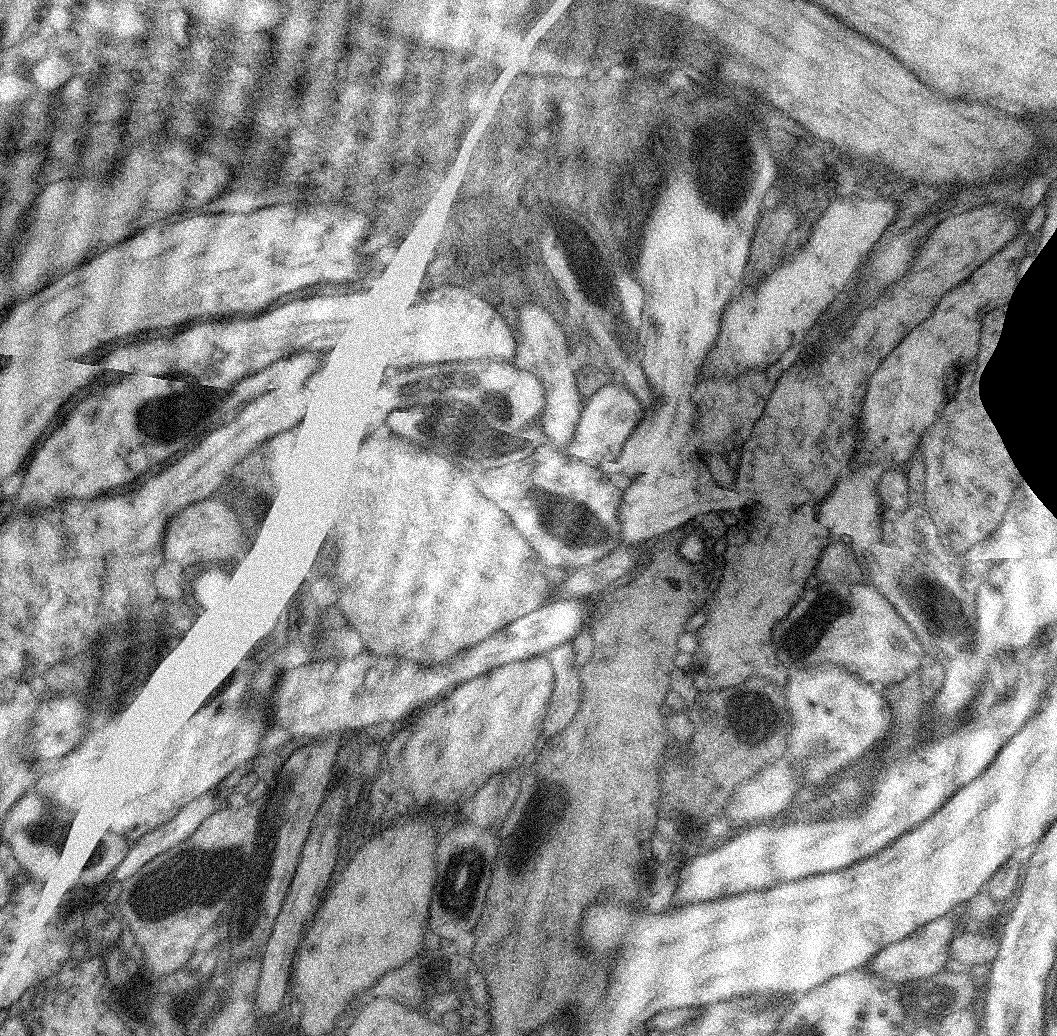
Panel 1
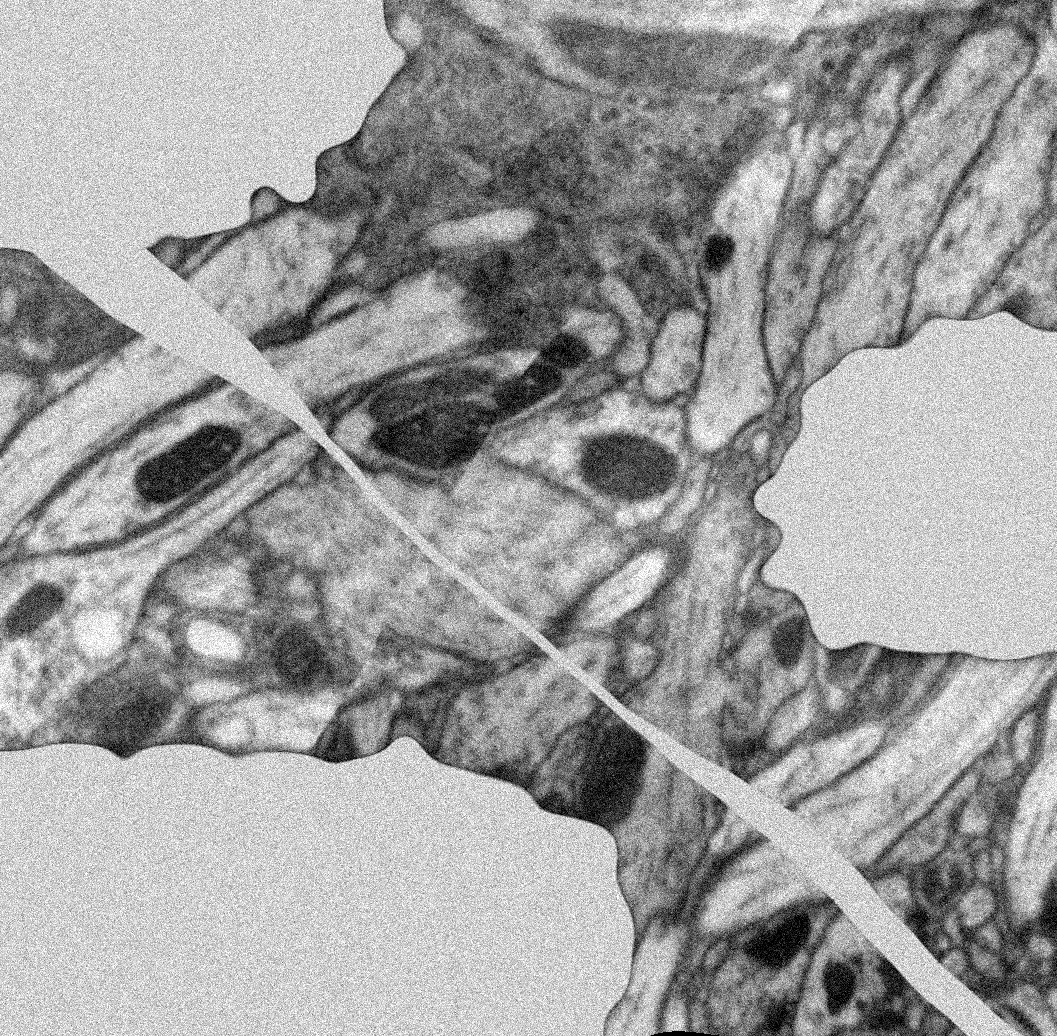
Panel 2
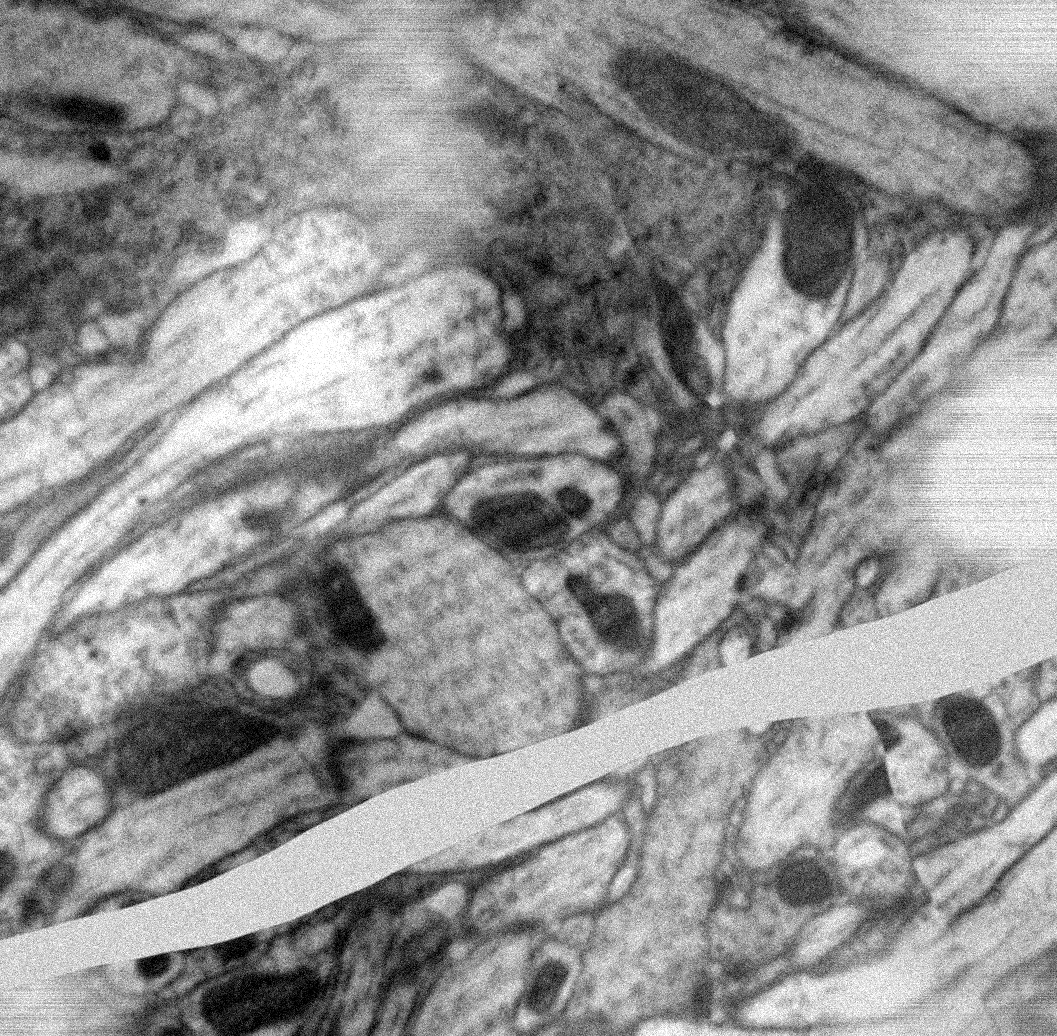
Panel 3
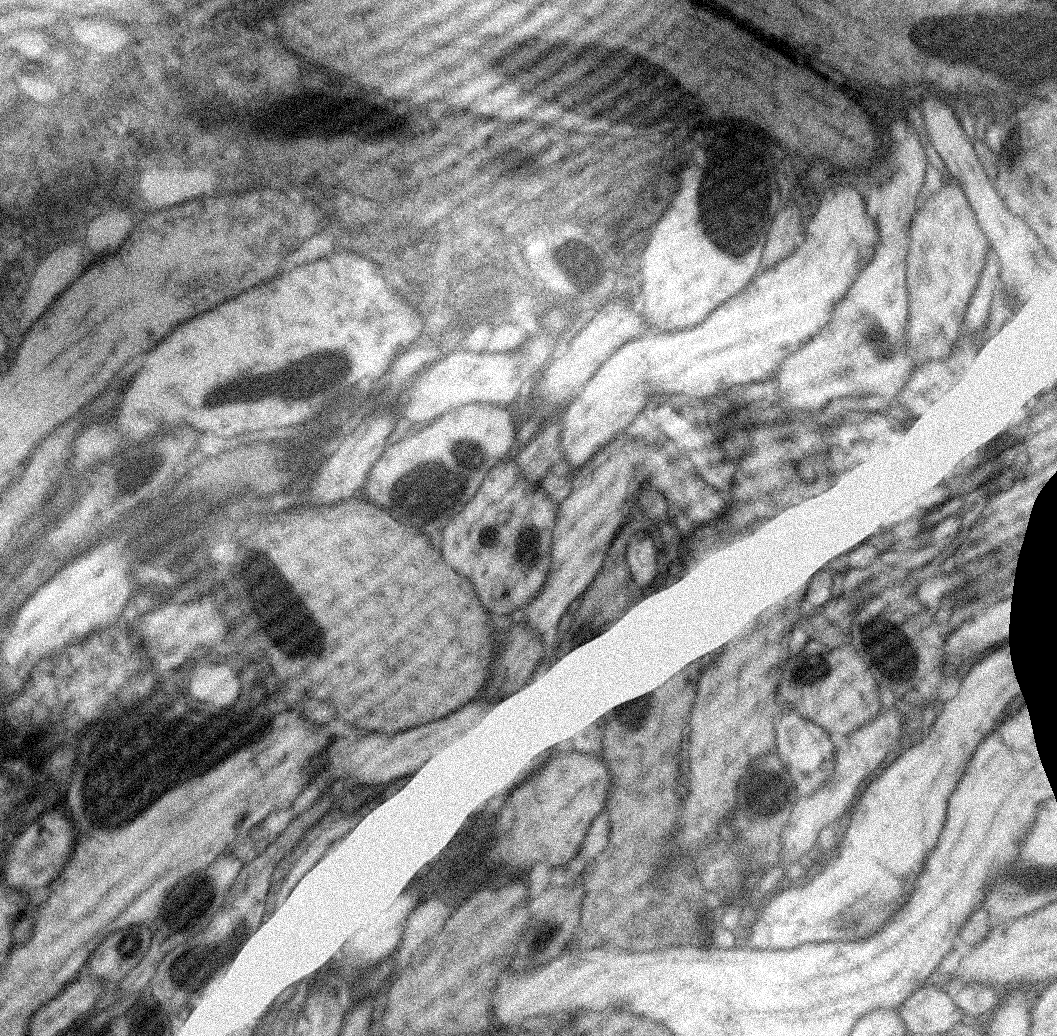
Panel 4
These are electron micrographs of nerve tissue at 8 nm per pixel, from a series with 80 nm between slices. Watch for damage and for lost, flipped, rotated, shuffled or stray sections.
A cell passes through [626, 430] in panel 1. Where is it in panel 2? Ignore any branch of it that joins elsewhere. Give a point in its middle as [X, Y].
[678, 353]

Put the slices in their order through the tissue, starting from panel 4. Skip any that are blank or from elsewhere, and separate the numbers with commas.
4, 3, 1, 2

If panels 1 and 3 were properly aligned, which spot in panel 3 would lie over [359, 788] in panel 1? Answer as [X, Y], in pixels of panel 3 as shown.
[443, 918]

